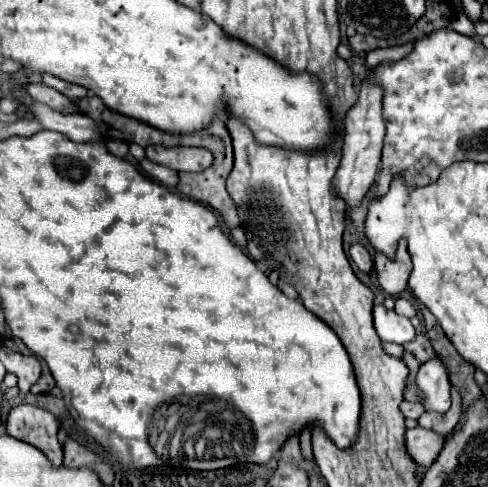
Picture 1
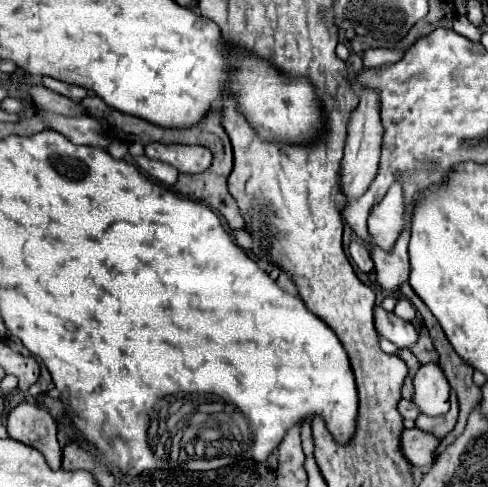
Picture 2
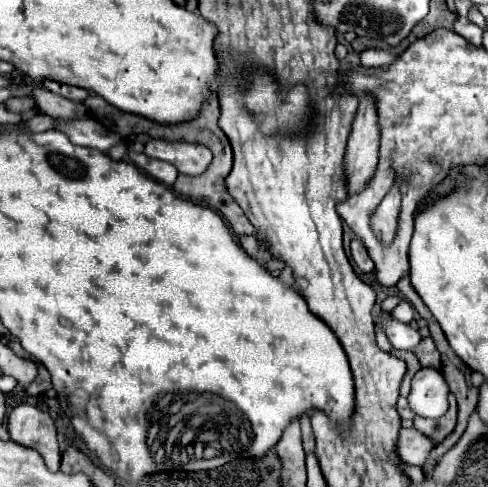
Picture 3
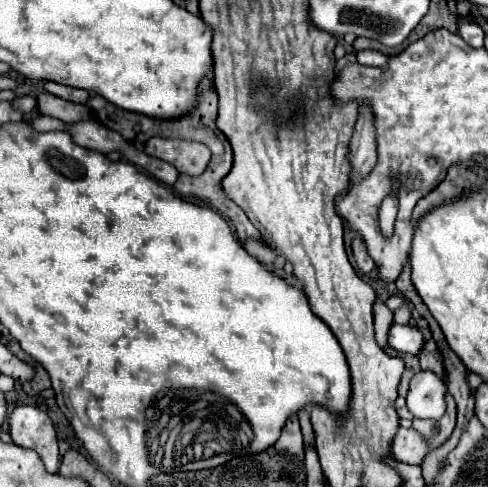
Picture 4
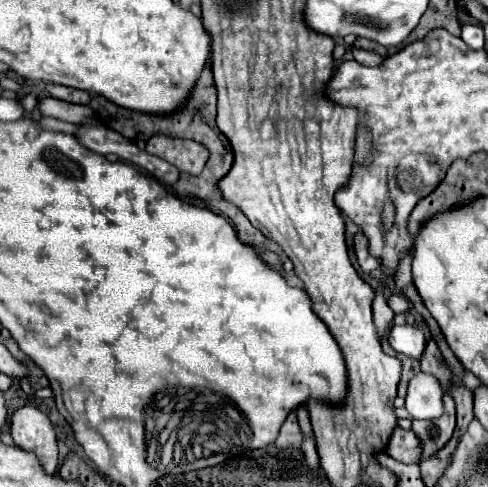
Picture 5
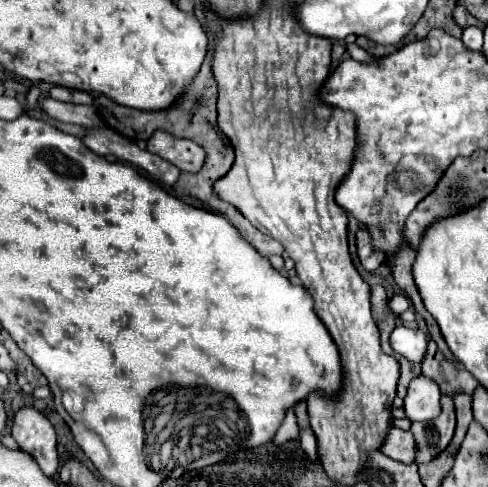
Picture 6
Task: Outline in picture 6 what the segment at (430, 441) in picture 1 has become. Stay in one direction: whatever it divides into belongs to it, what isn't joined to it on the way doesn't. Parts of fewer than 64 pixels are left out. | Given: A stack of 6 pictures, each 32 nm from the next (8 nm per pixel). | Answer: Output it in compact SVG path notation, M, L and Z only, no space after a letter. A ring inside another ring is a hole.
M392 428L388 432L388 438L382 444L380 452L384 452L386 456L390 456L392 460L410 464L416 458L416 440L414 440L412 432L404 432L400 428Z

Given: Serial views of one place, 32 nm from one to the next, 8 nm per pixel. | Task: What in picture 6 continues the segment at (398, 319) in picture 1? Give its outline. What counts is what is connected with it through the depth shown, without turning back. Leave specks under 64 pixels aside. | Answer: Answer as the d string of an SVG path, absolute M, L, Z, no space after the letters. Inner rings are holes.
M396 326L390 336L390 344L392 344L394 352L406 356L410 362L422 362L428 340L426 340L426 334L418 328Z

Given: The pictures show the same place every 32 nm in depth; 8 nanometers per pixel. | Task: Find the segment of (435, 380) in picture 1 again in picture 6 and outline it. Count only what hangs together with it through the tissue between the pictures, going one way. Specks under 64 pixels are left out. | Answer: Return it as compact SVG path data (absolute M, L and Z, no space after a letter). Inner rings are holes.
M420 374L416 376L410 386L408 394L404 398L404 410L408 414L408 420L412 422L424 422L434 420L440 416L440 388L434 380L428 380L428 376Z

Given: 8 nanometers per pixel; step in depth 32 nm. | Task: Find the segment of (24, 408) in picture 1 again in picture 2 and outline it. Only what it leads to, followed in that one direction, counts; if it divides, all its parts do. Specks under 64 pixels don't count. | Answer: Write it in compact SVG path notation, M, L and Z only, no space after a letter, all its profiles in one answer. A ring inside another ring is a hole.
M28 402L18 404L8 414L8 436L24 442L36 450L40 450L50 464L50 468L58 470L62 464L62 450L56 440L56 422L50 412L32 406Z

